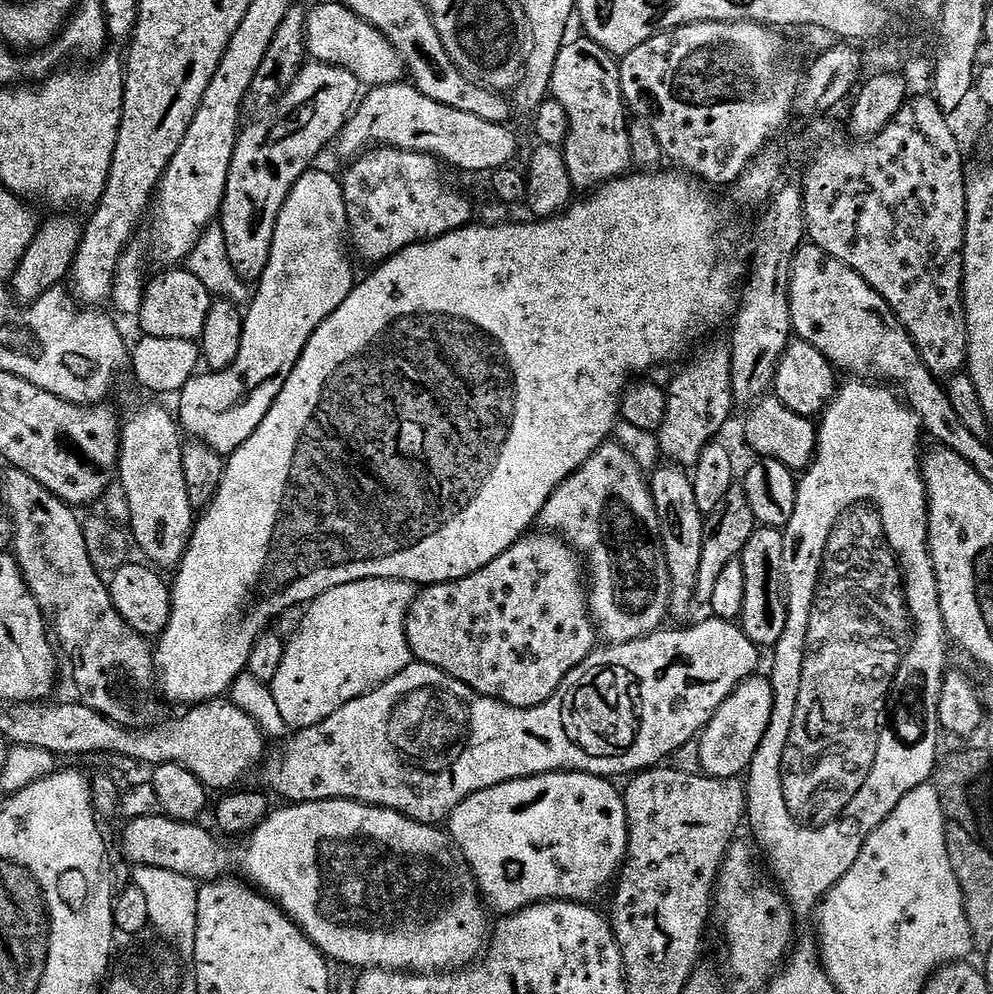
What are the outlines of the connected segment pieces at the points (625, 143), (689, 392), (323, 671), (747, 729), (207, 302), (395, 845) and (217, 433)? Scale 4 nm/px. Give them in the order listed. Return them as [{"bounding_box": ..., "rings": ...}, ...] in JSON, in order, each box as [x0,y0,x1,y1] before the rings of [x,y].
[{"bounding_box":[551,38,633,194],"rings":[[[587,38],[569,39],[554,62],[551,99],[562,102],[568,115],[568,137],[562,151],[570,182],[580,194],[588,194],[608,183],[619,180],[633,167],[631,156],[630,116],[620,85],[620,65],[617,57],[598,42]]]},{"bounding_box":[658,343,734,466],"rings":[[[727,343],[716,344],[709,352],[704,352],[693,364],[688,364],[672,380],[672,385],[667,385],[666,418],[662,422],[658,433],[660,454],[665,461],[676,466],[694,466],[706,450],[708,444],[717,439],[716,436],[728,424],[732,416],[734,401],[732,399],[732,354]]]},{"bounding_box":[270,580,417,730],"rings":[[[359,580],[346,586],[334,586],[307,605],[300,629],[284,646],[282,666],[270,681],[278,712],[292,730],[309,728],[334,714],[346,702],[357,700],[379,684],[394,678],[414,657],[406,638],[406,618],[417,589],[405,580]]]},{"bounding_box":[698,675,774,780],"rings":[[[763,675],[751,676],[740,685],[718,706],[714,718],[706,725],[698,737],[700,744],[700,764],[703,775],[716,780],[725,780],[731,776],[743,777],[752,766],[752,759],[772,721],[774,698],[772,697],[771,679]]]},{"bounding_box":[138,270,214,341],"rings":[[[164,270],[161,276],[147,281],[138,313],[141,328],[139,331],[154,338],[199,341],[205,326],[206,314],[214,302],[214,297],[206,290],[206,286],[202,286],[202,282],[198,282],[198,278],[194,278],[192,272],[176,271],[180,270]]]},{"bounding_box":[120,800,490,974],"rings":[[[309,800],[306,804],[289,803],[287,806],[280,807],[284,808],[278,809],[277,812],[276,809],[269,811],[251,832],[233,839],[236,840],[233,844],[219,840],[219,838],[224,839],[219,835],[211,836],[206,829],[199,828],[199,823],[196,822],[174,820],[171,816],[163,814],[150,818],[134,818],[123,825],[125,828],[120,836],[120,852],[129,860],[130,865],[137,868],[161,868],[173,871],[174,874],[191,877],[196,882],[211,882],[217,878],[227,877],[229,874],[247,882],[257,892],[267,896],[294,921],[304,931],[304,937],[318,951],[323,952],[329,961],[337,960],[340,964],[349,964],[350,967],[356,968],[355,970],[387,968],[413,974],[431,974],[437,970],[452,970],[457,966],[471,965],[485,951],[486,941],[490,936],[489,913],[482,903],[480,889],[476,887],[471,872],[458,859],[454,845],[443,827],[420,824],[417,820],[402,815],[401,812],[395,812],[389,808],[378,808],[374,804],[360,804],[357,800]]]},{"bounding_box":[178,170,354,458],"rings":[[[309,170],[294,182],[286,202],[281,206],[274,226],[274,238],[270,246],[270,258],[266,262],[266,270],[255,285],[256,297],[252,300],[248,312],[243,317],[244,329],[240,335],[238,358],[226,370],[205,371],[185,382],[178,393],[180,414],[178,424],[185,433],[189,432],[193,441],[202,443],[214,450],[222,458],[227,458],[239,450],[244,443],[258,430],[258,426],[271,410],[272,403],[278,398],[286,378],[300,361],[306,342],[314,334],[314,330],[346,298],[354,287],[352,280],[352,264],[348,261],[350,253],[350,233],[348,215],[344,202],[344,186],[328,172]]]}]

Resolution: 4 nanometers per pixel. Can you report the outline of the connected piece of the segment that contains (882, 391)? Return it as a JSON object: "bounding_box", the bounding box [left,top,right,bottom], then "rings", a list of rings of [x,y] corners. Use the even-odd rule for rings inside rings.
{"bounding_box":[796,382,942,616],"rings":[[[876,382],[848,383],[852,384],[846,385],[845,388],[843,385],[824,409],[816,433],[815,457],[799,477],[796,490],[802,490],[802,506],[808,504],[808,516],[802,514],[802,520],[808,518],[808,522],[814,522],[814,542],[816,548],[822,548],[828,530],[826,526],[830,524],[826,525],[826,518],[816,516],[822,514],[832,518],[836,510],[842,510],[854,500],[872,498],[872,506],[876,511],[874,518],[880,524],[882,544],[886,548],[894,544],[906,562],[910,576],[910,604],[916,610],[916,616],[942,616],[938,582],[928,549],[928,495],[924,489],[924,476],[920,472],[922,452],[916,449],[920,444],[920,436],[922,437],[920,418],[891,387],[881,386]],[[818,500],[824,500],[828,508],[820,510]]]}

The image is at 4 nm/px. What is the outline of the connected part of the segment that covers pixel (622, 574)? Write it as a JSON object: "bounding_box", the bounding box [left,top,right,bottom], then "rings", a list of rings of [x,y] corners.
{"bounding_box":[538,442,670,644],"rings":[[[605,442],[577,472],[570,474],[568,478],[563,480],[554,490],[554,494],[550,494],[546,506],[542,506],[538,524],[539,527],[544,527],[541,529],[545,533],[555,534],[565,544],[571,544],[582,557],[583,563],[586,565],[586,580],[590,585],[588,588],[588,611],[592,613],[592,622],[596,625],[601,641],[608,644],[621,644],[622,642],[630,642],[643,636],[649,636],[651,632],[661,631],[663,624],[660,623],[666,618],[669,619],[670,616],[668,611],[668,603],[670,602],[670,570],[666,562],[666,550],[662,546],[662,530],[658,522],[658,510],[654,506],[654,498],[652,497],[649,481],[646,479],[646,473],[639,468],[637,462],[627,453],[627,450],[622,445],[617,442]]]}

